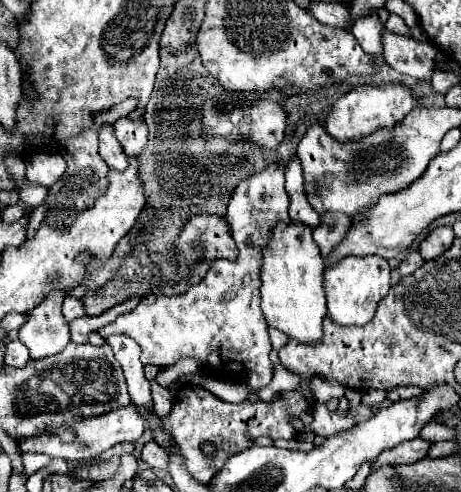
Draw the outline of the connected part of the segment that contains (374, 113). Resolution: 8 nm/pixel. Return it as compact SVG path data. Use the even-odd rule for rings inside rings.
M389 83L389 85L383 85L383 87L361 85L361 87L355 87L351 93L347 93L345 97L341 97L335 103L335 107L331 109L331 113L327 117L325 129L333 137L337 137L339 141L359 139L363 135L373 133L379 127L391 127L391 125L399 123L409 111L413 111L417 107L419 107L419 103L411 95L411 91L403 85L399 85L399 83Z

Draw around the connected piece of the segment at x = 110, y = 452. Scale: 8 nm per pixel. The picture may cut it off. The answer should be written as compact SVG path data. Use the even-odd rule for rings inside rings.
M121 443L121 445L115 445L115 447L107 449L105 453L101 453L101 455L97 457L97 461L99 461L99 459L109 459L109 457L113 457L113 455L123 455L123 453L133 453L133 445L131 445L131 443Z

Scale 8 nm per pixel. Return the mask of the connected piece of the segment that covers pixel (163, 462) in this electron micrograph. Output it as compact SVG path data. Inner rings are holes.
M149 441L145 443L143 451L141 451L141 459L153 467L153 469L161 469L161 471L167 471L167 453L165 449L161 449L155 441Z

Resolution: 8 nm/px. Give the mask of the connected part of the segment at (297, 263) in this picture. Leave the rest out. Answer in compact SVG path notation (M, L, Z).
M299 221L273 225L271 241L263 249L261 267L261 309L271 327L281 329L291 339L315 345L323 337L323 317L327 313L323 293L325 261L313 245L313 229Z

